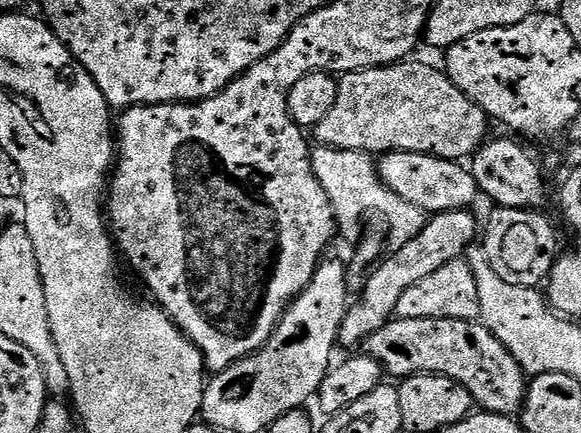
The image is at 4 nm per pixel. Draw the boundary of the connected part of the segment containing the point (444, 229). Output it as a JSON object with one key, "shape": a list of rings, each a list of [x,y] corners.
{"shape":[[[464,210],[432,215],[421,230],[421,234],[417,238],[413,238],[413,242],[405,242],[405,246],[401,246],[401,250],[391,252],[370,273],[372,276],[368,278],[367,285],[364,286],[363,293],[359,296],[359,301],[356,304],[354,301],[348,307],[345,318],[341,322],[339,344],[342,347],[351,348],[347,350],[358,349],[363,341],[369,338],[369,334],[384,328],[396,315],[398,302],[407,288],[421,282],[422,279],[427,278],[447,263],[460,259],[477,240],[473,213],[474,211]]]}

